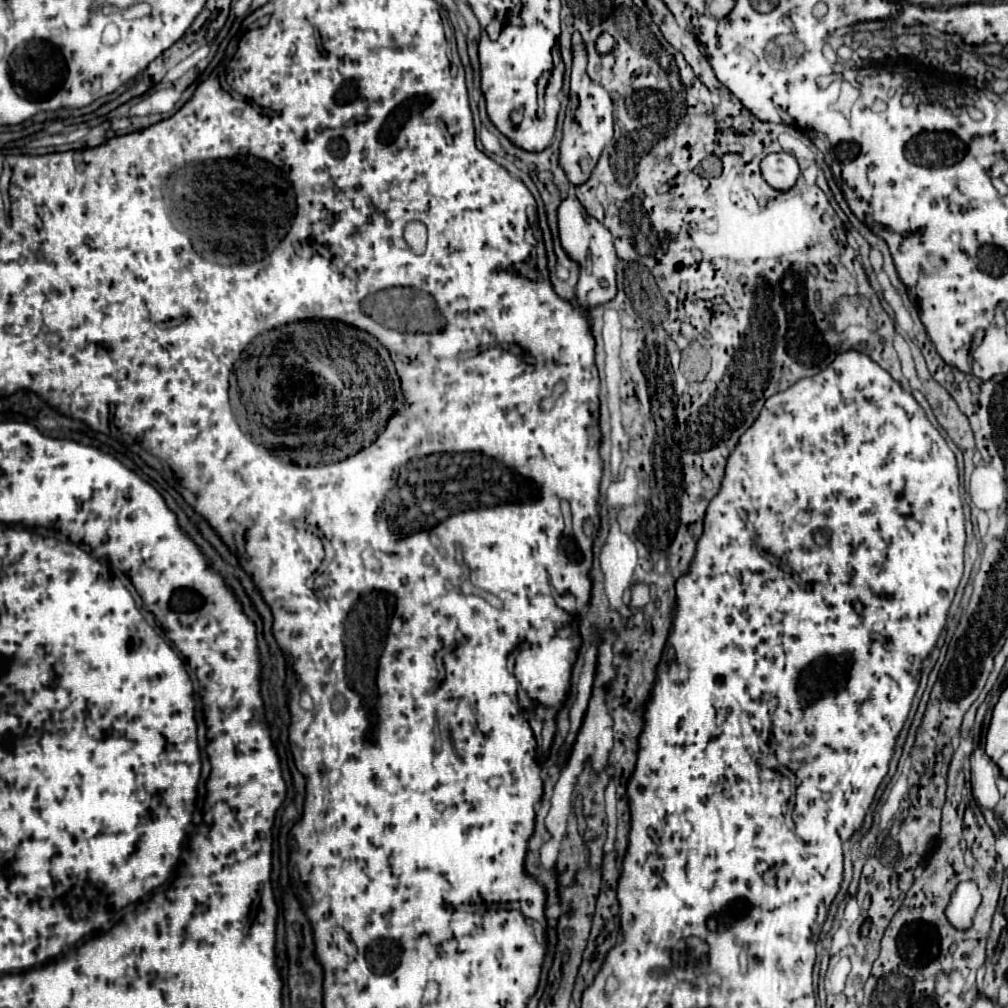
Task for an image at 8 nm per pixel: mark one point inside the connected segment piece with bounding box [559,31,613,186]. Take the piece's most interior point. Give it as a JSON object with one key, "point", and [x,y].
{"point":[588,128]}

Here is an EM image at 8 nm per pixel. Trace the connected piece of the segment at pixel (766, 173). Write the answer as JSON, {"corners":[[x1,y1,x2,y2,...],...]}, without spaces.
{"corners":[[785,151,769,153,761,161,761,173,771,187,785,191,799,177,799,165,797,165,797,159,791,153,785,153]]}

